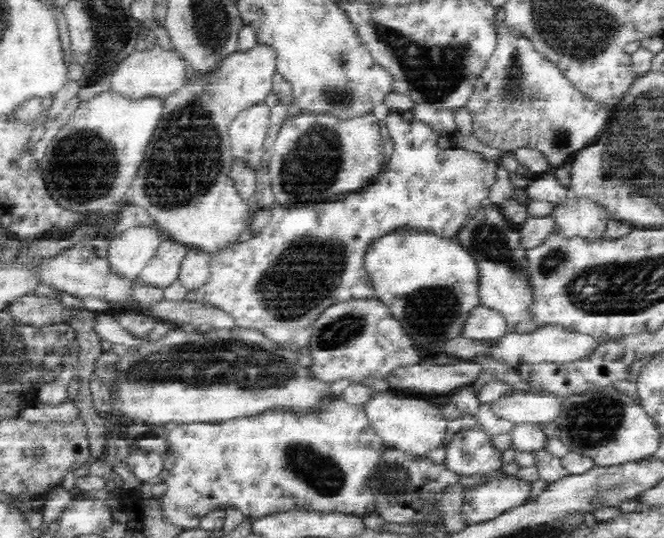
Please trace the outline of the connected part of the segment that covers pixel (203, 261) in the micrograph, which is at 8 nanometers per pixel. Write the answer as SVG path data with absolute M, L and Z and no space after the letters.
M189 247L188 255L186 255L184 262L182 262L182 268L180 268L180 282L189 291L200 290L210 278L210 262L211 255Z

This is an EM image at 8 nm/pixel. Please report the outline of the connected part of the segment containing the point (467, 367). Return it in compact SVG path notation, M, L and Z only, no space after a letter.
M422 359L416 364L390 370L383 379L390 392L412 390L428 397L431 394L445 395L456 387L470 384L480 370L478 364L469 360L458 364L432 364L428 359Z

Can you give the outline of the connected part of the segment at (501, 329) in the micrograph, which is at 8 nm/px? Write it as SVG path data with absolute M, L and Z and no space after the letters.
M483 304L466 320L463 336L474 342L492 341L502 339L508 332L505 315Z

